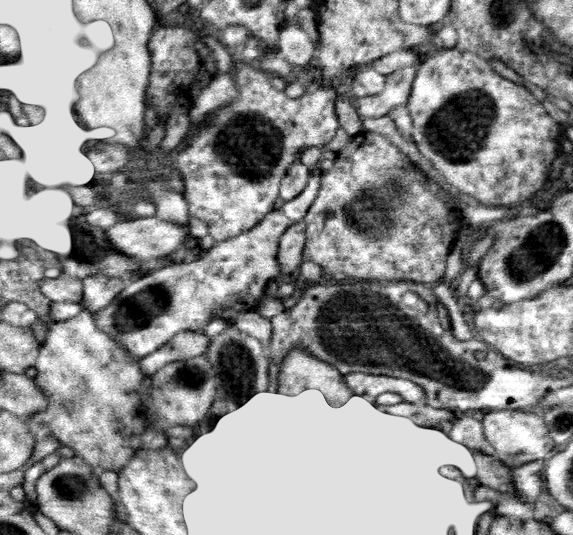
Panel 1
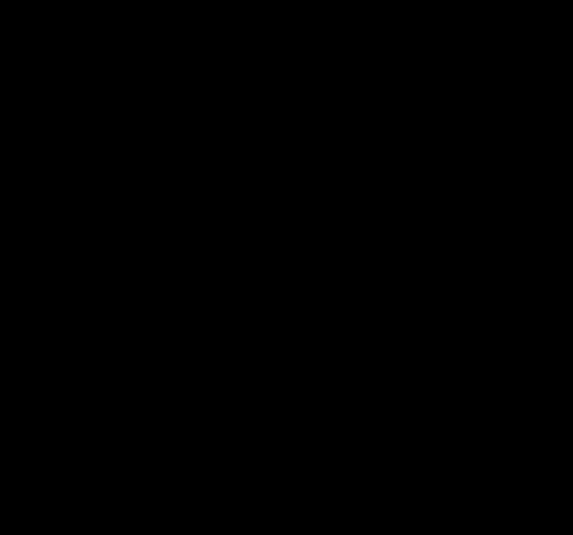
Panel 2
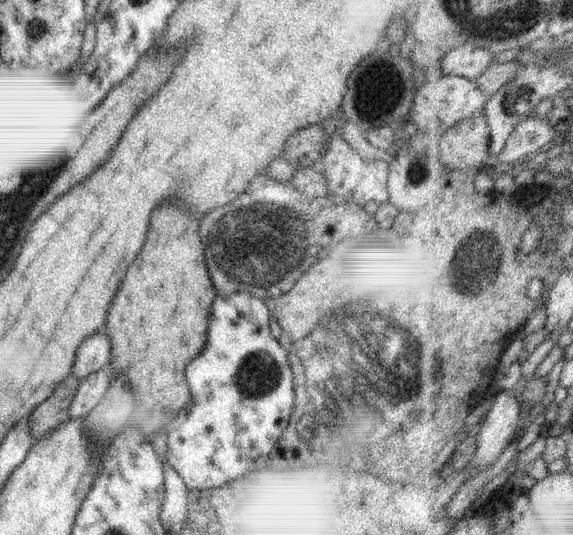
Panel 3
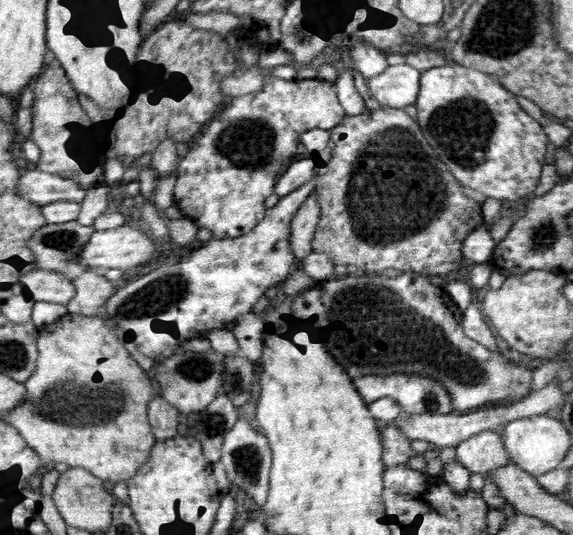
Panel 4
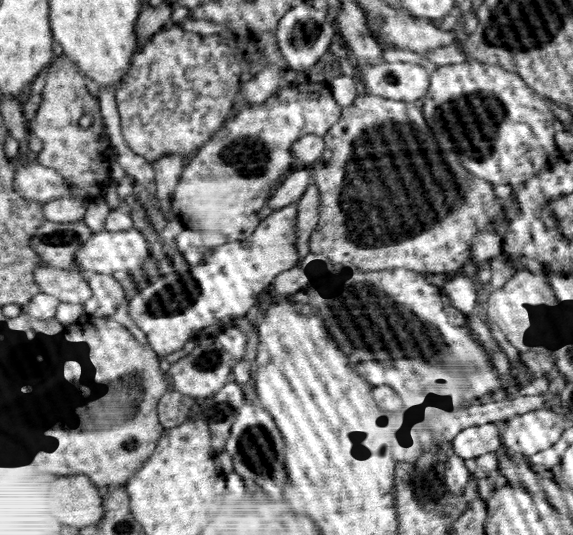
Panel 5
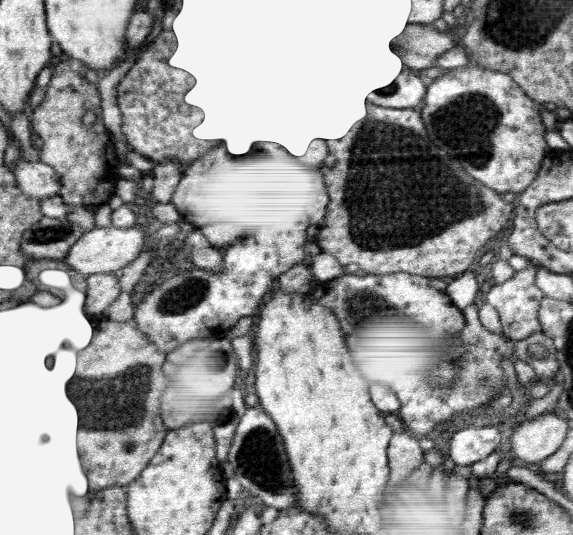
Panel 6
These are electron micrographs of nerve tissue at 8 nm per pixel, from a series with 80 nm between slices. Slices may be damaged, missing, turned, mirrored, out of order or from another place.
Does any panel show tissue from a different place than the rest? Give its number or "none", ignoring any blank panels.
3

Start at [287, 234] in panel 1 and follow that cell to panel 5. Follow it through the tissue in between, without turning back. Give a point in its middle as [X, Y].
[309, 218]

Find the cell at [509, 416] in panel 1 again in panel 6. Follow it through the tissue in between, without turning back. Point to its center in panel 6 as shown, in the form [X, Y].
[538, 438]

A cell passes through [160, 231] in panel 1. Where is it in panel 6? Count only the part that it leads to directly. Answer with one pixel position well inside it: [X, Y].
[102, 250]

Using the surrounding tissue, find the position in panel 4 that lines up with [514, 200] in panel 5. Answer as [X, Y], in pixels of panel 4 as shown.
[511, 212]

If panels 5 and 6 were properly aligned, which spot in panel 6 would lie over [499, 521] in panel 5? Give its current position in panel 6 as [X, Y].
[498, 531]

